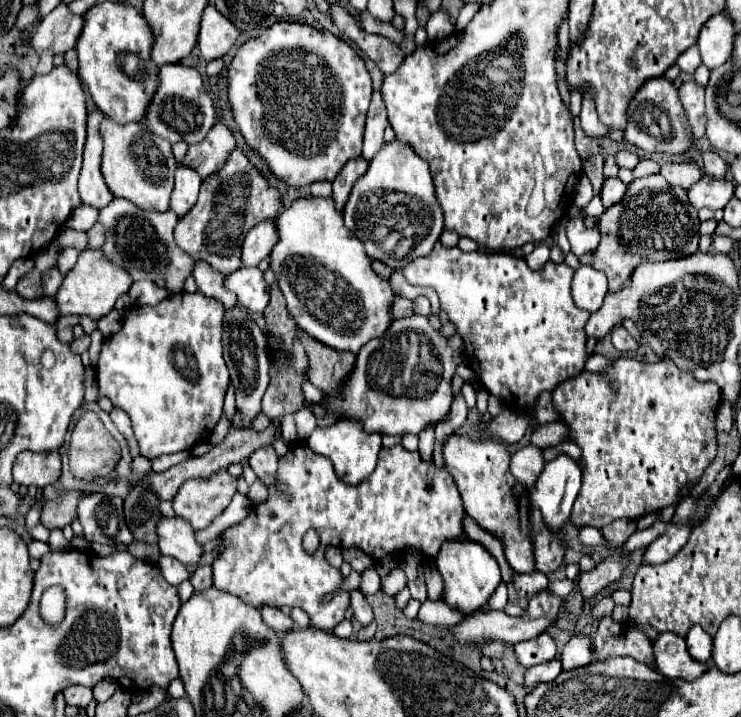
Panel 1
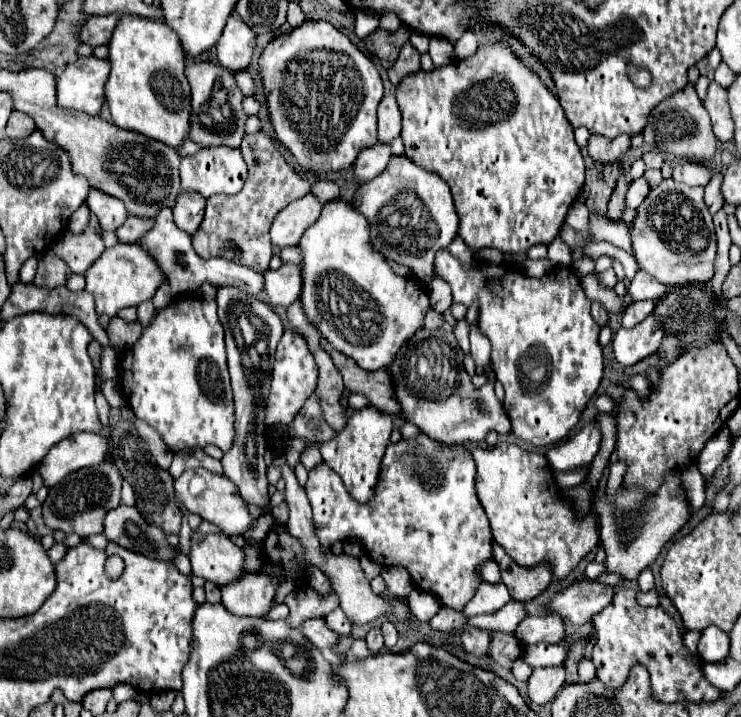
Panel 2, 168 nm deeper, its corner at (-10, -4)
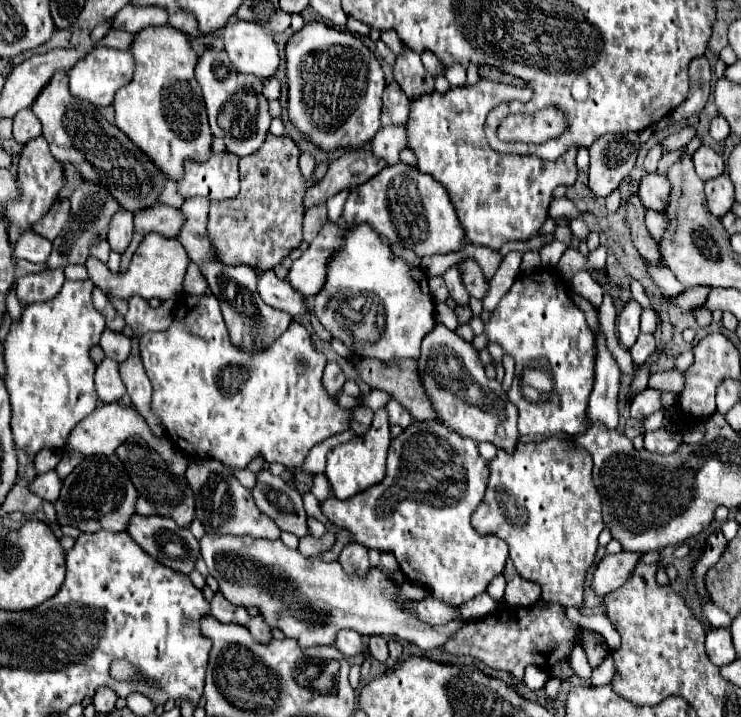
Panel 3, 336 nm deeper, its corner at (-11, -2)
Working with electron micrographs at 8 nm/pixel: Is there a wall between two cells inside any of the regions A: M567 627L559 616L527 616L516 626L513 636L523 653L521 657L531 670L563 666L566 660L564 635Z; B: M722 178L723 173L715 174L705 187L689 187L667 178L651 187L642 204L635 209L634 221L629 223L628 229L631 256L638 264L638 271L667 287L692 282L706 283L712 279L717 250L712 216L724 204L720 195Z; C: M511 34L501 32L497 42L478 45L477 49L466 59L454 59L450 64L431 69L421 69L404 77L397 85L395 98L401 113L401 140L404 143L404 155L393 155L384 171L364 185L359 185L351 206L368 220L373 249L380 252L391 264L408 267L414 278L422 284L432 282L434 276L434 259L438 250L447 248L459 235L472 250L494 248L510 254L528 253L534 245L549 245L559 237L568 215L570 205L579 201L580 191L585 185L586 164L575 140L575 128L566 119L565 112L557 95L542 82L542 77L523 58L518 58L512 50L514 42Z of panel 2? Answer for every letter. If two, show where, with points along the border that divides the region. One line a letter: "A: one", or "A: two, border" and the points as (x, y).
A: two, border (563, 639), (555, 642), (540, 641), (522, 648)
B: two, border (705, 187), (704, 203), (712, 215)
C: two, border (404, 155), (427, 170), (435, 172), (449, 187), (452, 203), (458, 218), (457, 234)

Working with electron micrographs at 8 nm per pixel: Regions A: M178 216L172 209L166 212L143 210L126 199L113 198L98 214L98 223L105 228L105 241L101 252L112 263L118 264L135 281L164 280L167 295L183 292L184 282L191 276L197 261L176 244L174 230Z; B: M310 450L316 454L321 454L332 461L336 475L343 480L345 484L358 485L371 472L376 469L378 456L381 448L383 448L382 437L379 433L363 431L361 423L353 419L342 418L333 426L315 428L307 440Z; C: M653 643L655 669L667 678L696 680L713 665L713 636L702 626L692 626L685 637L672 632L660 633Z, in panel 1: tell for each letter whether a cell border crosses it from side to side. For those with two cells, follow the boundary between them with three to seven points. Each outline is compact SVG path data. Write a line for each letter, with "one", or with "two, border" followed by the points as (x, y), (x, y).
A: one
B: one
C: two, border (685, 637), (687, 651), (694, 659), (701, 662), (710, 661)

